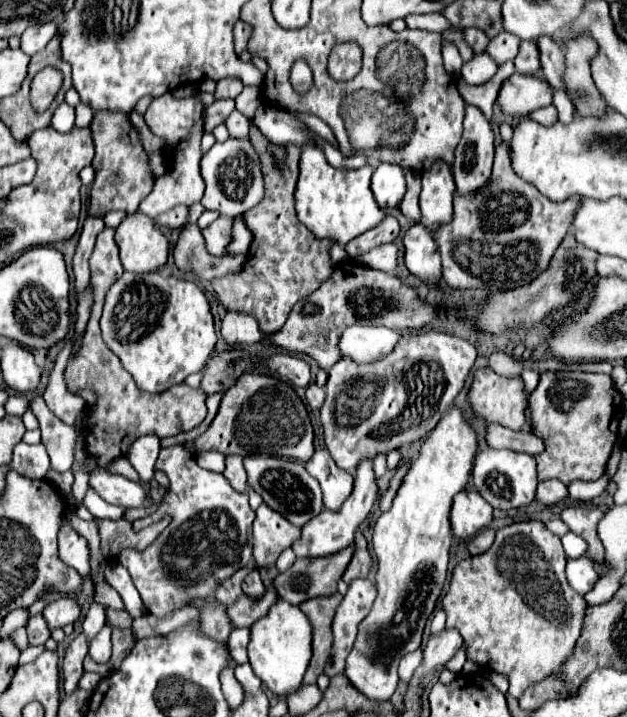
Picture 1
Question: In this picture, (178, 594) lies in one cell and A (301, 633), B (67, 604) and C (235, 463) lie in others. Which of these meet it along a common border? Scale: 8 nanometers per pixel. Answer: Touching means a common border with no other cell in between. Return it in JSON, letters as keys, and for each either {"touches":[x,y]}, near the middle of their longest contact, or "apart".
{"A":"apart","B":"apart","C":{"touches":[231,485]}}

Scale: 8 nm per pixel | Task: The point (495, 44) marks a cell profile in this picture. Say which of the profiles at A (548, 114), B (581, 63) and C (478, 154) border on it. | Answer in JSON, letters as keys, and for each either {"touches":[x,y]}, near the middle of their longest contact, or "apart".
{"A":"apart","B":"apart","C":"apart"}

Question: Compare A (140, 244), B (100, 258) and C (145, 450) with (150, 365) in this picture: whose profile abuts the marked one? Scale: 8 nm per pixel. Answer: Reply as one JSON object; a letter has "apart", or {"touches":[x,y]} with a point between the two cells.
{"A":{"touches":[141,272]},"B":{"touches":[117,356]},"C":"apart"}

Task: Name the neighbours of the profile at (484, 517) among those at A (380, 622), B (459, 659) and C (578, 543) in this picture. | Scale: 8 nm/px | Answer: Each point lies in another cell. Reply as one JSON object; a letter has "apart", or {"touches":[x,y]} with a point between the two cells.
{"A":{"touches":[450,510]},"B":"apart","C":"apart"}

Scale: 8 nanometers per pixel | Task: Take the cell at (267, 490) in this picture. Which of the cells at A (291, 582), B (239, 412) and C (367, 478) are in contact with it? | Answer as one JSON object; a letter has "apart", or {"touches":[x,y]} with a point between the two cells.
{"A":"apart","B":{"touches":[276,456]},"C":{"touches":[313,517]}}

